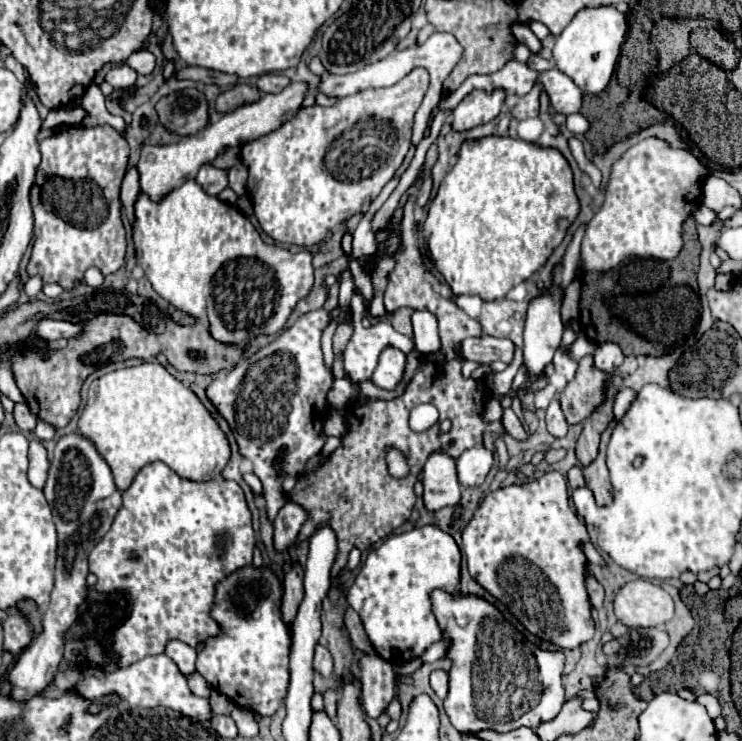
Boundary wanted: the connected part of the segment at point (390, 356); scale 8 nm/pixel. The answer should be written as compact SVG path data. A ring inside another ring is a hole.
M386 347L382 353L380 353L380 359L378 359L378 365L370 377L370 381L376 385L376 387L382 387L382 389L396 389L396 385L400 383L402 375L404 375L404 367L406 367L406 353L402 353L400 349L396 347Z

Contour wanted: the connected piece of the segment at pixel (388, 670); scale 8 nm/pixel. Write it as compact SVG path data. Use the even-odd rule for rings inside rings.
M362 655L358 667L360 667L358 681L362 691L362 707L368 713L368 717L376 719L394 699L396 671L388 661L382 661L378 655Z

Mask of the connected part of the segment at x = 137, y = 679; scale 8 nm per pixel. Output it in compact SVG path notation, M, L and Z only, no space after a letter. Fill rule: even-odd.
M152 655L152 657L144 657L128 667L122 667L118 671L112 673L104 673L100 668L87 668L83 671L82 678L87 678L84 689L76 689L80 695L86 697L98 697L102 693L118 693L122 695L130 705L134 707L170 707L186 717L198 719L198 721L210 721L212 719L212 709L208 699L204 697L196 697L188 685L186 685L186 677L180 673L180 669L176 667L176 663L166 657L166 655Z

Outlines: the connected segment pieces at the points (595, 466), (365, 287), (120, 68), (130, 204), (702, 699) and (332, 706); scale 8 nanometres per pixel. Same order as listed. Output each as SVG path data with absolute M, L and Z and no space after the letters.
M613 420L610 423L610 427L602 433L598 457L590 465L586 465L582 469L584 471L584 479L586 479L586 487L592 489L598 505L610 505L610 501L612 501L612 485L610 485L610 479L608 479L608 467L606 467L606 445L608 445L610 433L612 433L612 429L616 425L617 421Z
M356 259L350 261L350 269L352 269L352 275L354 275L356 287L362 291L362 295L364 295L368 301L372 301L372 281L370 281L370 275L362 271L362 267L358 265Z
M114 65L108 73L106 73L106 81L114 87L114 89L128 89L134 85L138 73L134 69L130 69L128 65Z
M130 167L124 177L124 183L122 183L122 205L126 209L130 223L134 223L136 197L138 197L138 173L134 173L134 167Z
M704 693L704 695L698 695L698 697L696 697L696 701L698 701L700 705L704 705L704 707L706 707L708 715L710 715L712 719L716 719L716 717L720 715L720 703L718 703L718 699L716 699L714 695Z
M326 691L324 695L324 711L330 719L335 719L336 717L336 703L338 703L338 693L336 691Z

